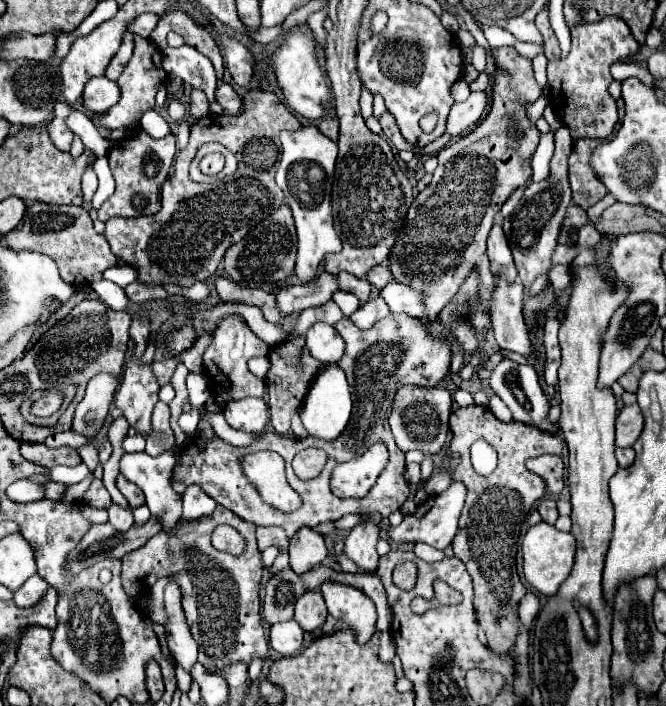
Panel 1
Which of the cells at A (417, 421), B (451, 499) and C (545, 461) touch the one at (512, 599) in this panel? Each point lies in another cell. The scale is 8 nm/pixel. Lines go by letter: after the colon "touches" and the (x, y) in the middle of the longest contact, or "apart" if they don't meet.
A: touches (448, 421)
B: touches (462, 508)
C: touches (537, 474)

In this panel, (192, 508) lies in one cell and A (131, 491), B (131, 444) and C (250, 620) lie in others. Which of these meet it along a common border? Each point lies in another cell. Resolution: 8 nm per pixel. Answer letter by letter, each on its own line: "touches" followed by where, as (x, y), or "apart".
A: apart
B: apart
C: touches (200, 516)

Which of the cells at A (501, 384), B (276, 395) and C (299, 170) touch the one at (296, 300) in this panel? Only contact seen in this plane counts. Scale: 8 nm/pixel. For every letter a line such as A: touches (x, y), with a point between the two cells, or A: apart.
A: apart
B: touches (315, 306)
C: touches (312, 280)

